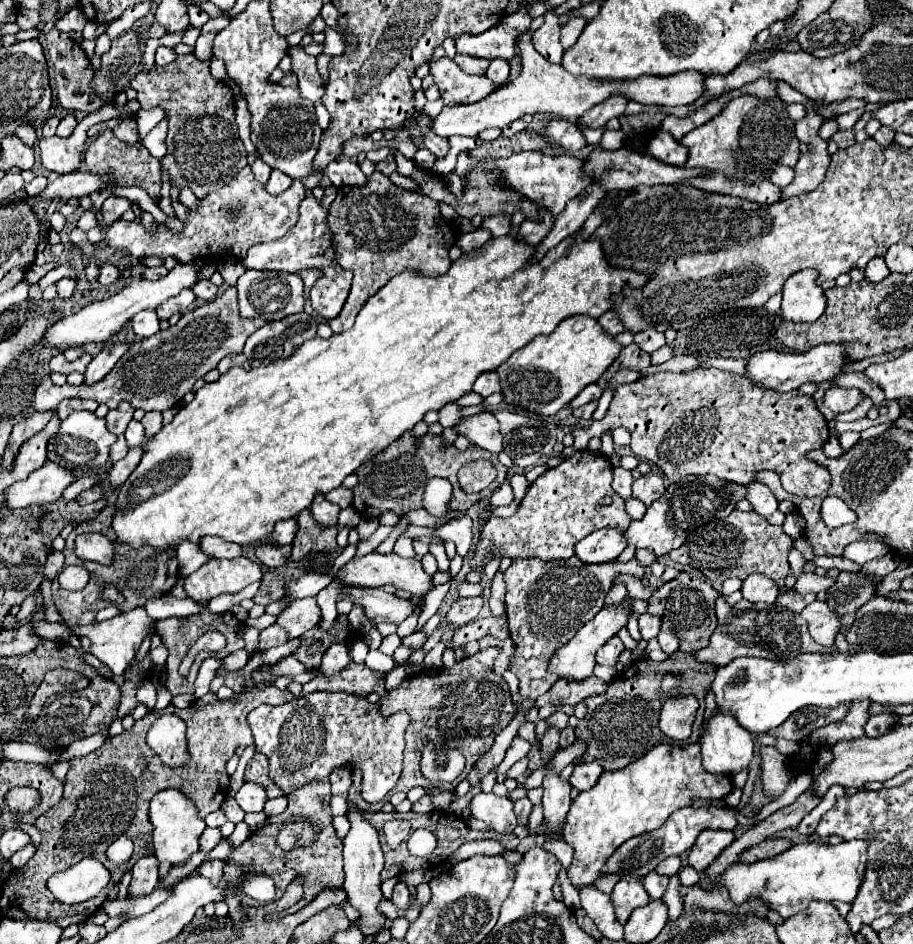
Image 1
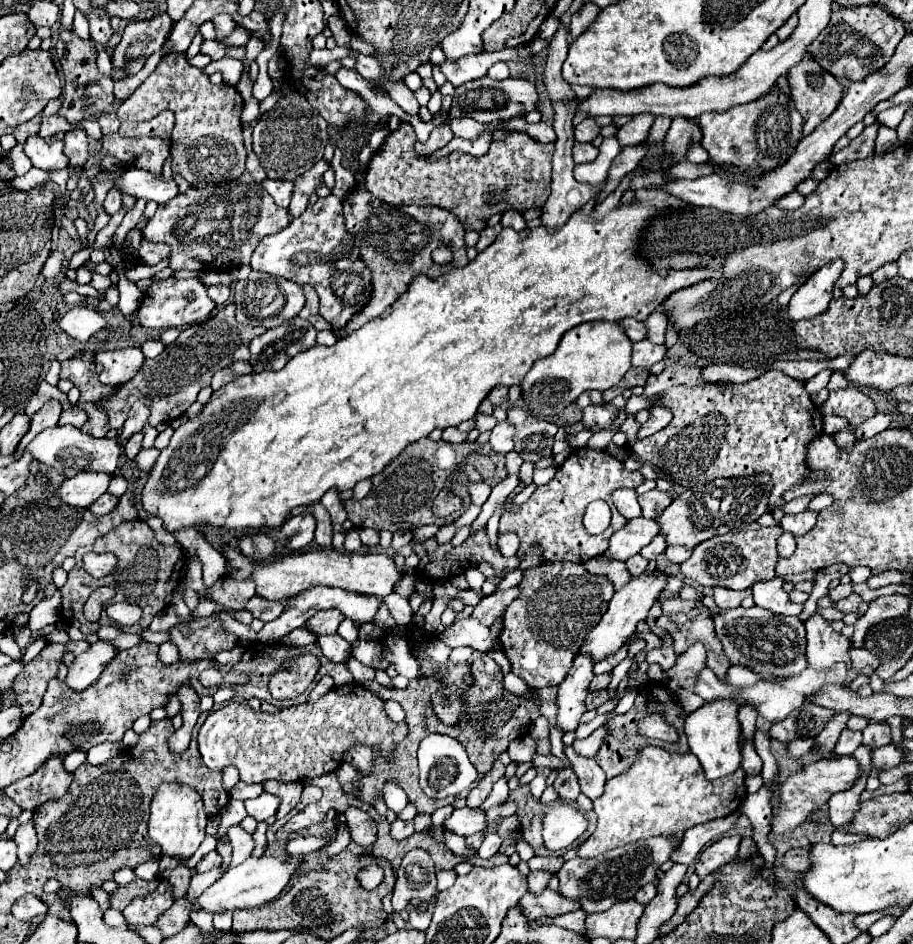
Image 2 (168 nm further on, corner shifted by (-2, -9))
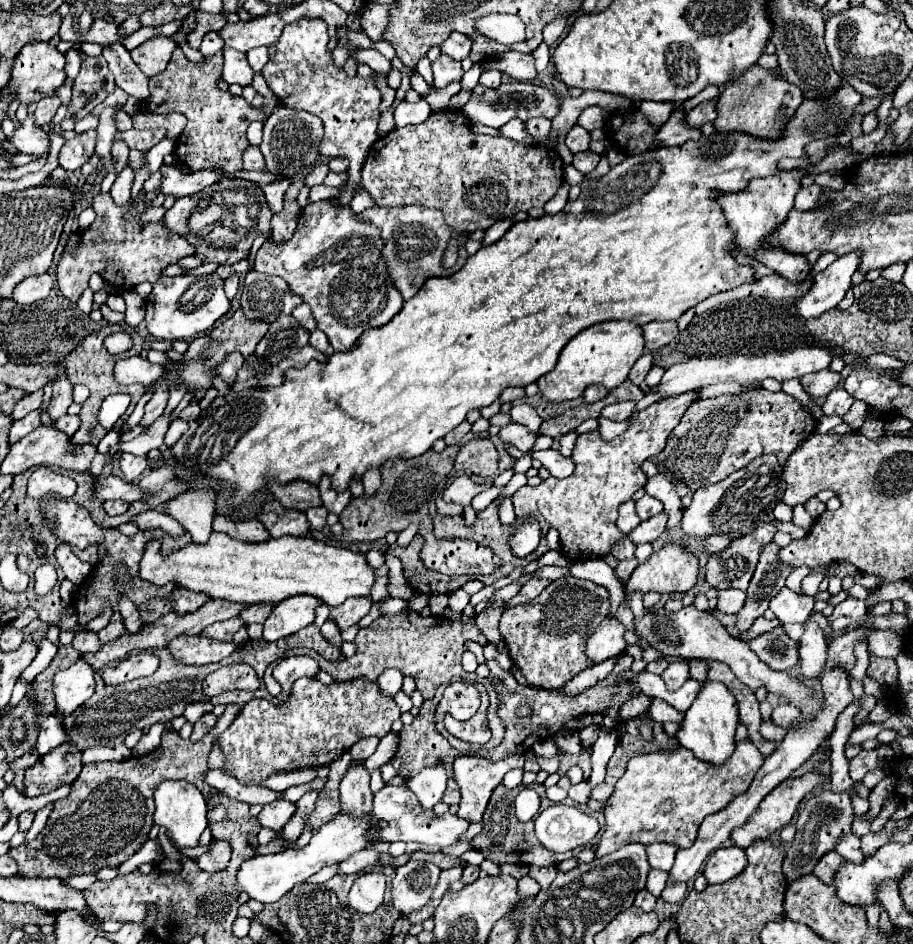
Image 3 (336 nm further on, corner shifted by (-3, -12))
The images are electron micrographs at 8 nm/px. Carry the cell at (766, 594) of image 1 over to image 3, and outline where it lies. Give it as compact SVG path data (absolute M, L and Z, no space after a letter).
M782 588L780 594L770 600L770 610L776 614L776 618L782 624L788 624L788 622L802 624L804 620L808 620L810 612L814 610L814 598Z

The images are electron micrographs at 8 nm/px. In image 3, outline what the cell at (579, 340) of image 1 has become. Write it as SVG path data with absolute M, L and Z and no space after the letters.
M616 320L586 328L564 346L556 368L538 380L540 394L552 402L566 402L582 396L590 384L604 384L608 390L616 388L628 378L632 364L644 354L644 348L644 332L638 324Z

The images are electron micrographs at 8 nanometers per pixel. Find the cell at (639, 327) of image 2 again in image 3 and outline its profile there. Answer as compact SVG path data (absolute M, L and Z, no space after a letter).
M650 322L644 326L644 338L648 350L658 350L666 346L678 334L676 322Z

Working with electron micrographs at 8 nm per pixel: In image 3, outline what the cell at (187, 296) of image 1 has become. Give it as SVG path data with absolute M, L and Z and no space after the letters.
M218 274L206 276L162 276L152 294L146 300L146 322L148 332L158 340L188 340L198 334L208 332L216 320L220 320L230 310L230 300L224 292L224 280Z

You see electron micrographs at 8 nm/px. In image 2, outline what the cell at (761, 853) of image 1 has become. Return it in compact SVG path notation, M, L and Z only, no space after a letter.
M789 849L783 857L781 857L781 865L793 873L801 873L807 871L809 867L809 859L807 859L809 849Z

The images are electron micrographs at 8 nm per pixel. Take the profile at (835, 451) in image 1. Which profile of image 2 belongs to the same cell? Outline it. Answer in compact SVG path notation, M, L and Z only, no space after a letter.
M843 429L843 431L835 433L833 439L835 439L835 443L837 443L839 449L847 449L847 447L851 447L857 441L857 437L855 437L855 433L851 429Z

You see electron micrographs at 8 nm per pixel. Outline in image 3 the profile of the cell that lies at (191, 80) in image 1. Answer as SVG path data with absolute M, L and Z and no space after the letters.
M180 48L174 50L168 68L150 78L152 98L142 104L148 112L180 112L188 118L184 134L176 140L176 154L182 164L192 172L204 168L222 168L224 172L236 172L242 168L242 154L250 146L246 140L246 128L250 122L258 119L266 121L263 105L253 108L240 96L234 98L230 92L218 88L222 76L222 52L206 56L202 64L190 62Z

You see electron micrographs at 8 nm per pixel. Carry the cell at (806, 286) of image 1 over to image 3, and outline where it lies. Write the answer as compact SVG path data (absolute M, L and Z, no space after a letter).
M860 252L844 254L834 264L830 264L824 272L814 276L812 288L798 298L798 312L804 318L816 318L826 310L838 306L844 294L852 286L852 274L860 266Z

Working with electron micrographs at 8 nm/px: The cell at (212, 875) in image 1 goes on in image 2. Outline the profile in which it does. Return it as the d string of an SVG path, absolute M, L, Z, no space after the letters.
M211 851L211 853L207 853L207 855L197 863L195 873L205 873L205 871L209 871L209 869L213 869L213 867L219 867L219 865L221 865L221 855L219 855L217 851Z

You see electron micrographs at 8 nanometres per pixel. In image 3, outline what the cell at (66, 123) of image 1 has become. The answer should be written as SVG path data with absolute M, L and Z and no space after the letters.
M88 130L84 134L66 140L62 150L58 152L58 164L64 170L80 170L82 164L90 160L96 146L96 130Z

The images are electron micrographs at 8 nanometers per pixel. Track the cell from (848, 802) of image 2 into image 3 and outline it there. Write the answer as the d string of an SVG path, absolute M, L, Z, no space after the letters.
M850 832L848 836L842 836L838 839L836 850L846 858L852 860L854 864L860 864L860 860L864 860L864 854L860 850L860 840Z

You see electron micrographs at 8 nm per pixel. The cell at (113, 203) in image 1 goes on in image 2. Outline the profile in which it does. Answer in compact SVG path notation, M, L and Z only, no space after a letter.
M109 191L107 197L105 197L105 203L103 203L105 211L113 217L119 209L121 209L121 195L117 191Z

